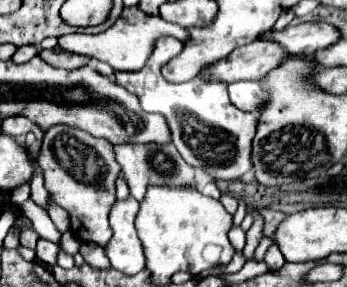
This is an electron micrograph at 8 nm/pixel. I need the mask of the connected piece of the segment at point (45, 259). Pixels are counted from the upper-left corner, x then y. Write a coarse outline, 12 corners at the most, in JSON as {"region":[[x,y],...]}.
{"region":[[37,241],[37,259],[47,265],[57,261],[57,245]]}

